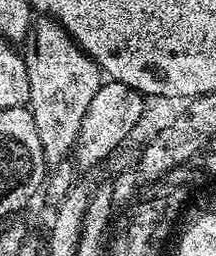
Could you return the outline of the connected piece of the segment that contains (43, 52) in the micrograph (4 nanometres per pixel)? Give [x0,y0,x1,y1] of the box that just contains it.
[24,16,104,168]

